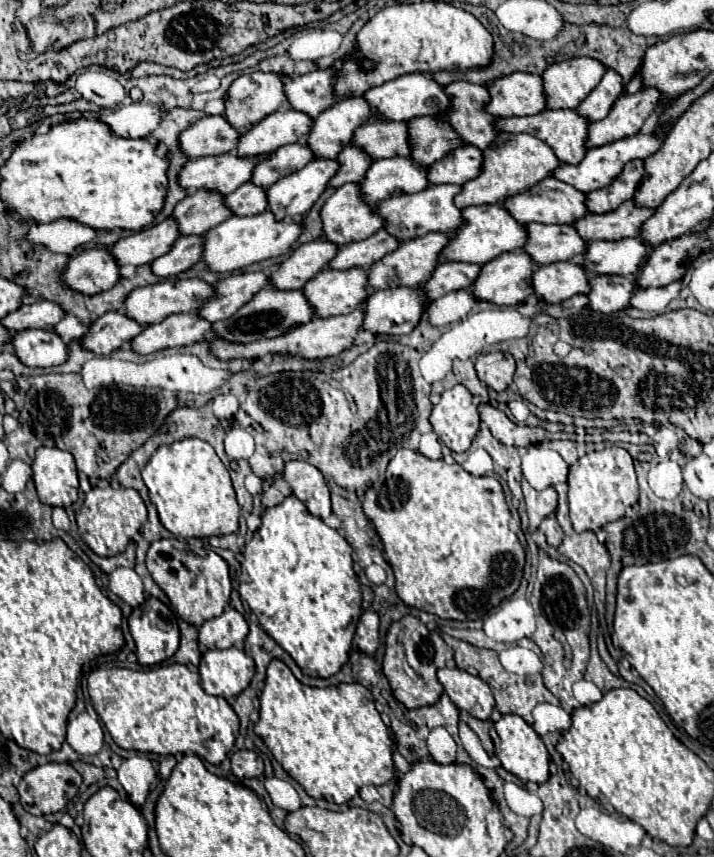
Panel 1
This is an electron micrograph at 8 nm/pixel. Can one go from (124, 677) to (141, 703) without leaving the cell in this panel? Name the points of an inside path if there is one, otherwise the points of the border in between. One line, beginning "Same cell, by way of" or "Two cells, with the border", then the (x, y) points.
Same cell, by way of (132, 690)

